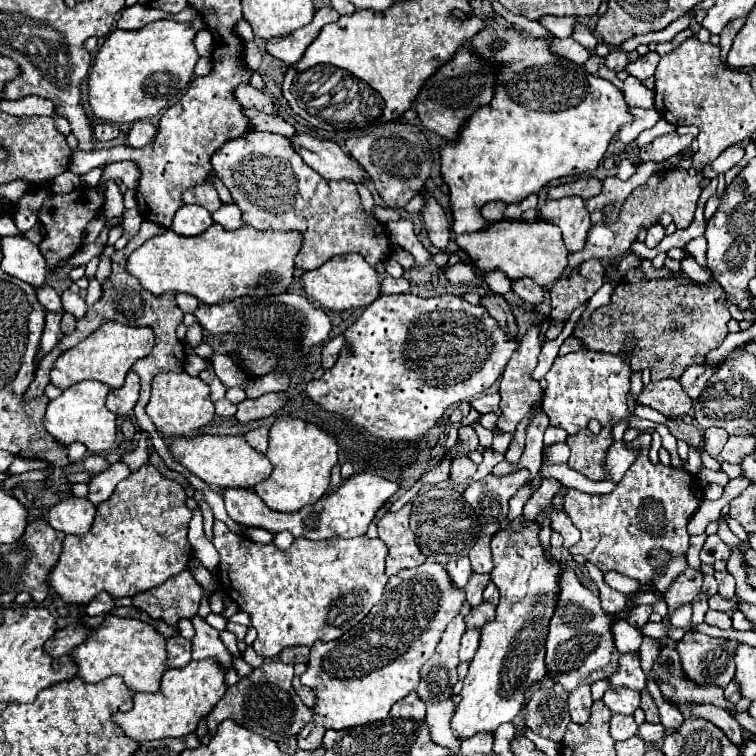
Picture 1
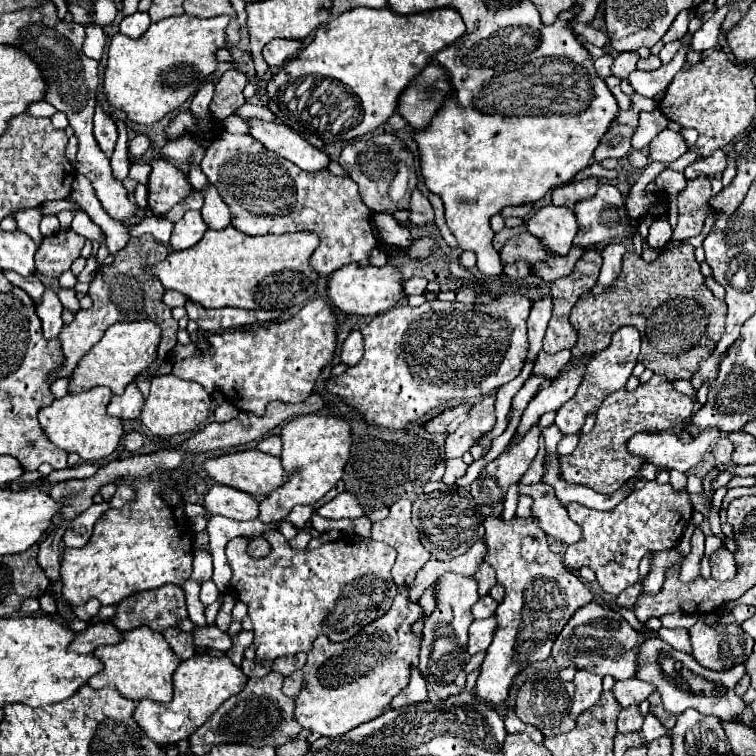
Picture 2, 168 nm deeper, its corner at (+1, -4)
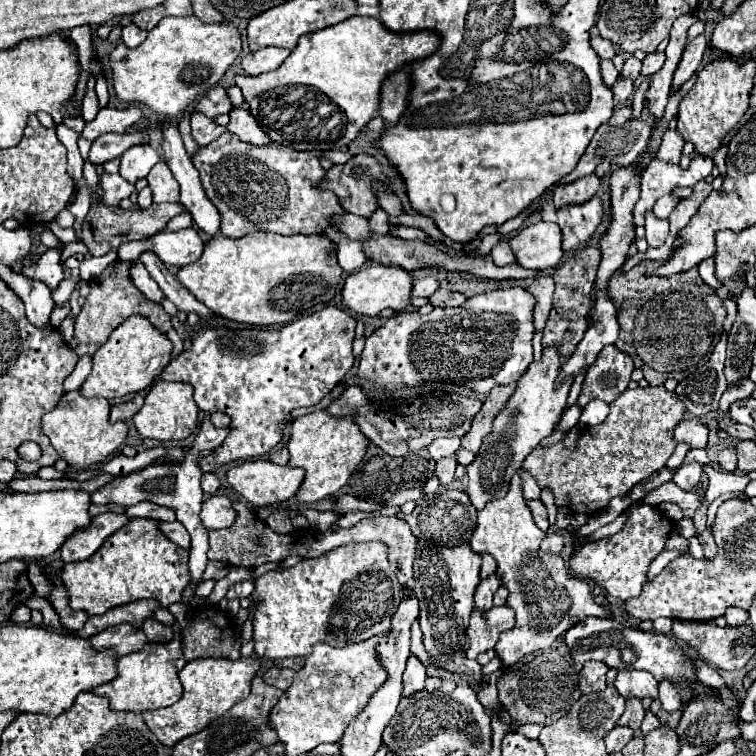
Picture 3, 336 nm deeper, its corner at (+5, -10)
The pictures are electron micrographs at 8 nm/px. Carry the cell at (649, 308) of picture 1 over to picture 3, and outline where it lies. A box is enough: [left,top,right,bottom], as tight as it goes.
[608,261,726,385]

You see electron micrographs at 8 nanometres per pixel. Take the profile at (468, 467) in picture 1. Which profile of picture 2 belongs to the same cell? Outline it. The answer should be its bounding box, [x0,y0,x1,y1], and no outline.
[444,459,468,483]

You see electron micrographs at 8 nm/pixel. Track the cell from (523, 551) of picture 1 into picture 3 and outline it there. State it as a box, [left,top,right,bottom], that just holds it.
[470,475,606,667]

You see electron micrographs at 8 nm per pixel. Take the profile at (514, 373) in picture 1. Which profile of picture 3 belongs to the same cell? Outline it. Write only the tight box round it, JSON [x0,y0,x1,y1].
[528,273,554,329]

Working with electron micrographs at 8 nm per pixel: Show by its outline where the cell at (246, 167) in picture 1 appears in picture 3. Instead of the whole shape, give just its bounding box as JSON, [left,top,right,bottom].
[192,131,344,237]

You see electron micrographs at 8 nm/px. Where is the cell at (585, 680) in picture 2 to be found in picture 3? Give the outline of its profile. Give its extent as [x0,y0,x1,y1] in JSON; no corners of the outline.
[580,661,608,693]

